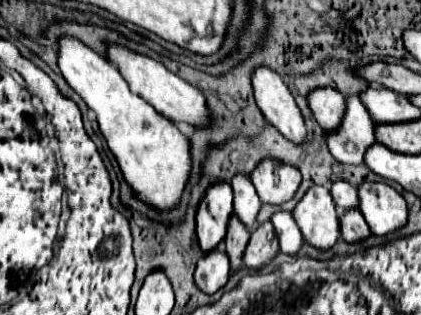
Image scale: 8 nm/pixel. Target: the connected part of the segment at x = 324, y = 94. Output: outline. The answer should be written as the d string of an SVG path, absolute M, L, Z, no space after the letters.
M316 88L308 96L310 110L324 132L336 132L346 112L346 100L334 88Z

